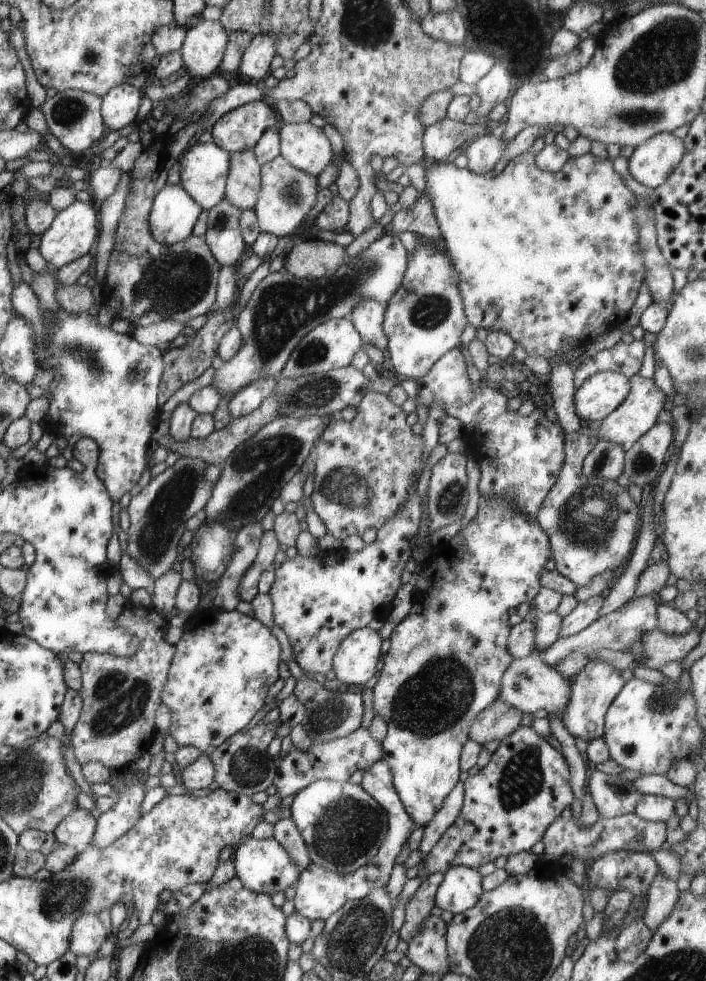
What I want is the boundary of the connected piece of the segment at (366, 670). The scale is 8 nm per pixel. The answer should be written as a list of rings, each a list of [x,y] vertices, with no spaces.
[[[368,627],[351,632],[333,655],[335,678],[342,684],[362,688],[381,663],[382,641],[378,631]]]

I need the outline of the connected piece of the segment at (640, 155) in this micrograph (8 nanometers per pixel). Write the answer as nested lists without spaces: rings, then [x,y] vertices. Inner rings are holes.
[[[664,131],[639,144],[629,157],[630,174],[650,191],[664,184],[685,153],[682,138]]]

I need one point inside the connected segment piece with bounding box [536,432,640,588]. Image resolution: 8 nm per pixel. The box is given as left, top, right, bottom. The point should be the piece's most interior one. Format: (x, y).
(592, 525)

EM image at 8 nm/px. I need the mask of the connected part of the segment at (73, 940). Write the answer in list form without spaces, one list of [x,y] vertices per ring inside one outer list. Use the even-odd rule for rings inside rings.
[[[82,914],[72,924],[69,950],[74,956],[94,956],[110,932],[111,929],[104,927],[98,914]]]

